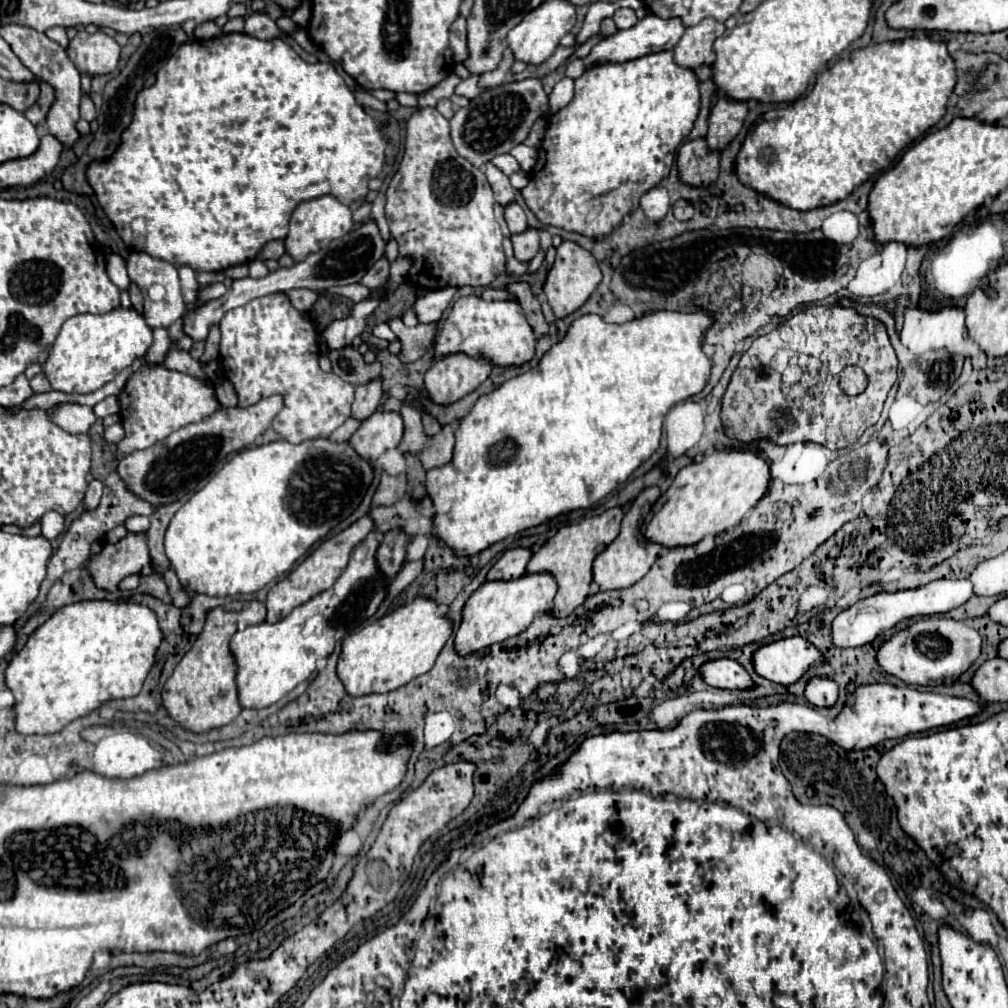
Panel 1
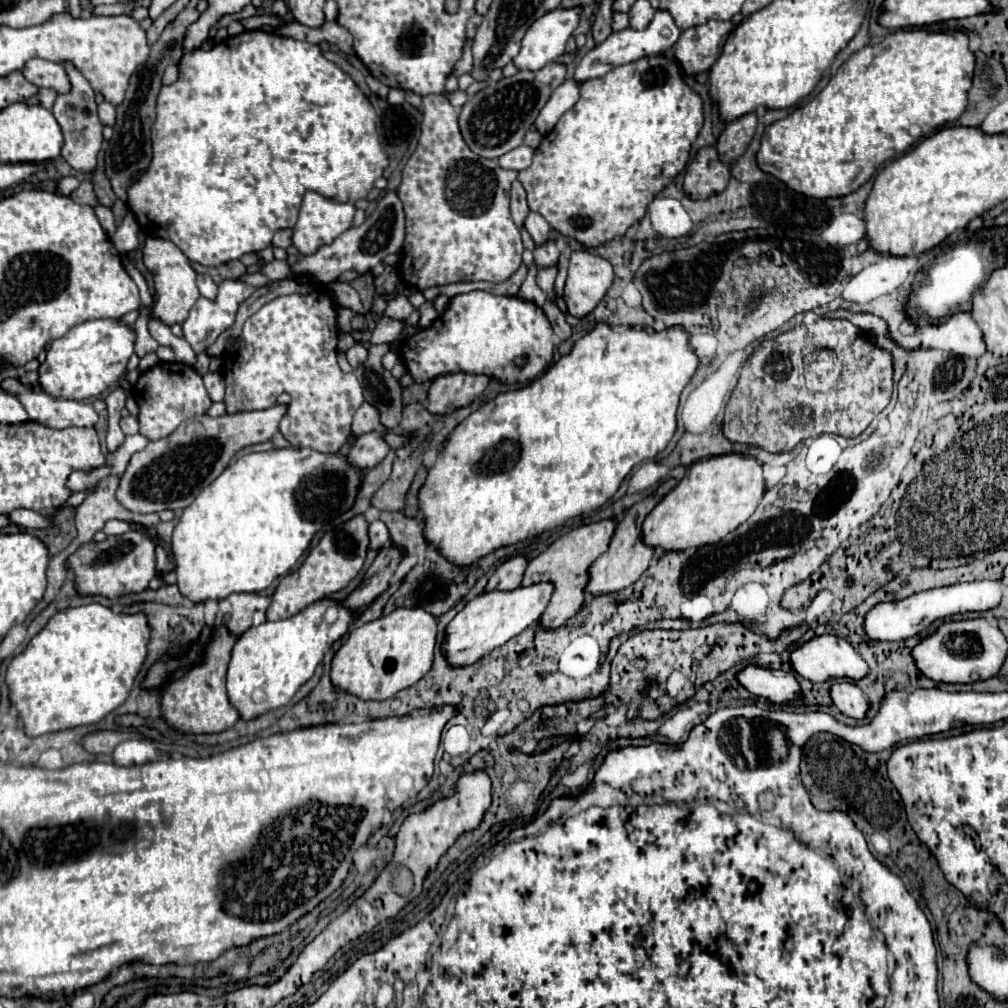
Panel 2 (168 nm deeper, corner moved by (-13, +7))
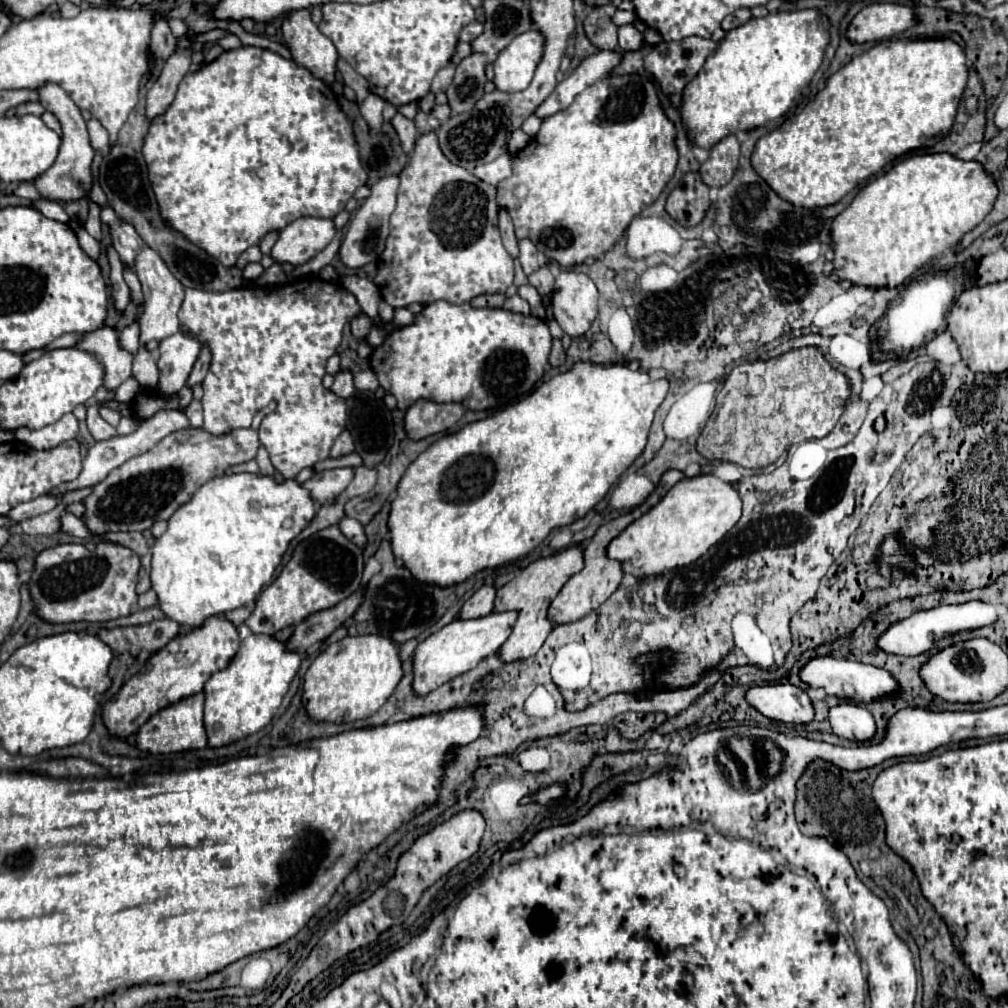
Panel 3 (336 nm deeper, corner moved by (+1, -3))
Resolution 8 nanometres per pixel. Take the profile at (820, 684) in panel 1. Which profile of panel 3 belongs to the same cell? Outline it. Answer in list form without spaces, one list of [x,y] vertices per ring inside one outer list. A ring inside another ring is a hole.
[[[842,702],[838,706],[832,706],[828,712],[828,720],[834,734],[852,742],[870,740],[876,732],[872,714],[860,704]]]

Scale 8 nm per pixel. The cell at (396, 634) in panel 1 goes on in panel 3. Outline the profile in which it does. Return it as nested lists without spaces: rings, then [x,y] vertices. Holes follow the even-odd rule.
[[[346,636],[330,644],[304,676],[304,706],[314,720],[354,722],[374,714],[396,690],[404,676],[398,644],[390,636]]]

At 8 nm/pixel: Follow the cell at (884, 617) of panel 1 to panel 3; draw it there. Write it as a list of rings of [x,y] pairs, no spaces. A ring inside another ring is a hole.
[[[970,600],[964,604],[942,604],[938,608],[930,608],[930,610],[920,610],[914,612],[912,616],[892,624],[888,630],[884,630],[878,640],[876,646],[882,648],[884,652],[890,654],[900,654],[900,656],[918,656],[926,650],[930,650],[934,646],[936,640],[940,640],[942,636],[948,634],[956,634],[956,632],[964,632],[964,630],[974,630],[974,628],[982,628],[988,626],[996,620],[996,606],[988,604],[988,602],[980,602],[980,600]]]

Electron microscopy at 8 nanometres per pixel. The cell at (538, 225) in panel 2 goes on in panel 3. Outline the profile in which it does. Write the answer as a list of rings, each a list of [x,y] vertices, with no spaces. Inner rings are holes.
[[[530,238],[520,240],[518,246],[520,246],[520,256],[518,258],[520,258],[520,264],[522,264],[522,268],[524,268],[526,274],[532,274],[534,270],[538,270],[538,266],[542,266],[542,264],[548,262],[548,258],[542,252],[536,250],[536,246],[532,244]]]

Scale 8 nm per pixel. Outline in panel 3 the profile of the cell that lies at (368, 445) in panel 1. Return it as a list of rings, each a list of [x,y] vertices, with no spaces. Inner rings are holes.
[[[334,468],[314,474],[302,486],[306,486],[310,494],[314,494],[316,502],[324,504],[328,500],[334,500],[352,482],[352,478],[354,478],[354,468]]]

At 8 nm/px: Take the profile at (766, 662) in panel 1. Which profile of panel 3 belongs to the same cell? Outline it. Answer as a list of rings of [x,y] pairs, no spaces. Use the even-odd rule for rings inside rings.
[[[838,656],[812,658],[806,666],[800,668],[800,680],[810,688],[824,688],[826,694],[852,700],[852,702],[870,702],[874,698],[882,698],[898,690],[898,684],[894,682],[894,678],[890,678],[890,674],[886,674],[886,670],[878,670],[876,666],[868,666],[862,662],[838,658]]]

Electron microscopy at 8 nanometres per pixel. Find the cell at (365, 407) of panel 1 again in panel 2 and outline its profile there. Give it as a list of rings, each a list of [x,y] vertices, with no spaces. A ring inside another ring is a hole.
[[[364,402],[364,404],[358,408],[356,416],[354,416],[354,422],[352,422],[352,434],[354,434],[354,436],[362,436],[362,434],[374,432],[374,430],[378,430],[378,428],[380,428],[380,416],[378,416],[378,410],[376,410],[372,404]]]

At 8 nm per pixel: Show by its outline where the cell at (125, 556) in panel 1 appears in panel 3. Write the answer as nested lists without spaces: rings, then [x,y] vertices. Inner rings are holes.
[[[98,542],[94,552],[86,550],[82,544],[60,544],[48,548],[38,554],[36,568],[30,576],[30,592],[32,592],[36,612],[52,624],[80,622],[80,620],[106,622],[106,620],[132,614],[134,610],[138,610],[138,594],[136,594],[138,568],[140,568],[138,556],[130,548],[112,542]]]

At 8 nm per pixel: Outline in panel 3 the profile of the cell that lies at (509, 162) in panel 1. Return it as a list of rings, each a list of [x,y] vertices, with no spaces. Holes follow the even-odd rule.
[[[502,154],[494,162],[476,166],[474,168],[474,176],[482,178],[488,184],[500,184],[502,180],[512,176],[512,158],[510,158],[510,154]]]

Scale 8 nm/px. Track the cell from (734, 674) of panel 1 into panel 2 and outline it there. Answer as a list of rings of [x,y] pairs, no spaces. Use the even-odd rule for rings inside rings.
[[[750,664],[738,674],[738,682],[754,696],[762,696],[774,704],[788,704],[800,698],[800,684],[794,672]]]

